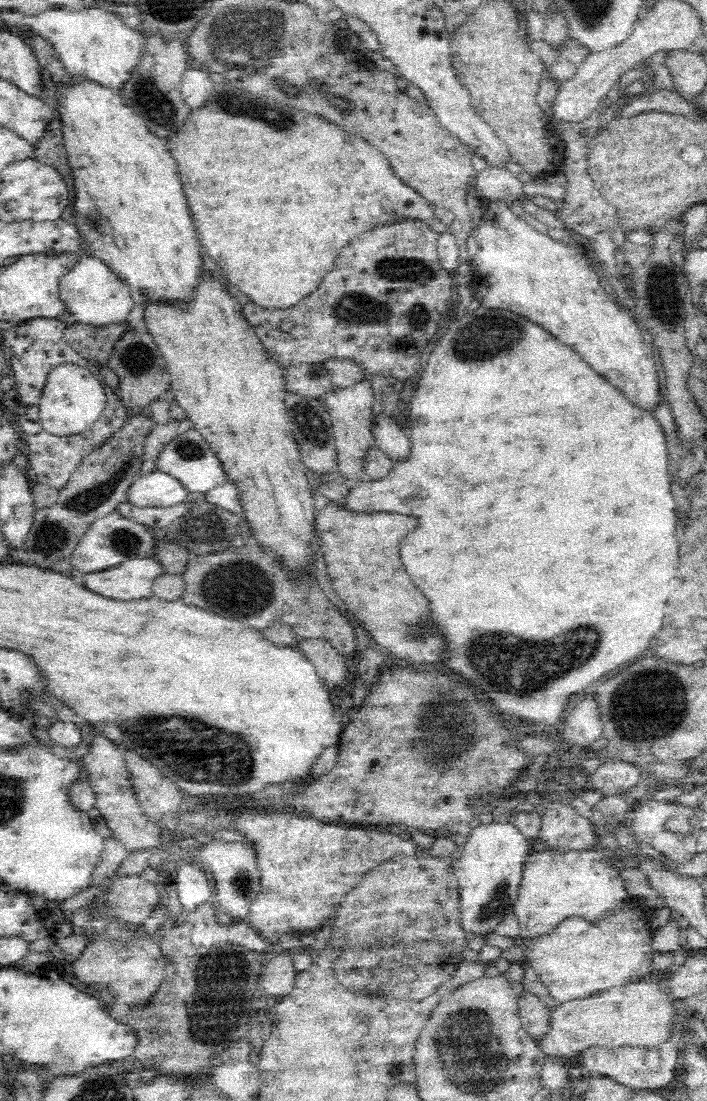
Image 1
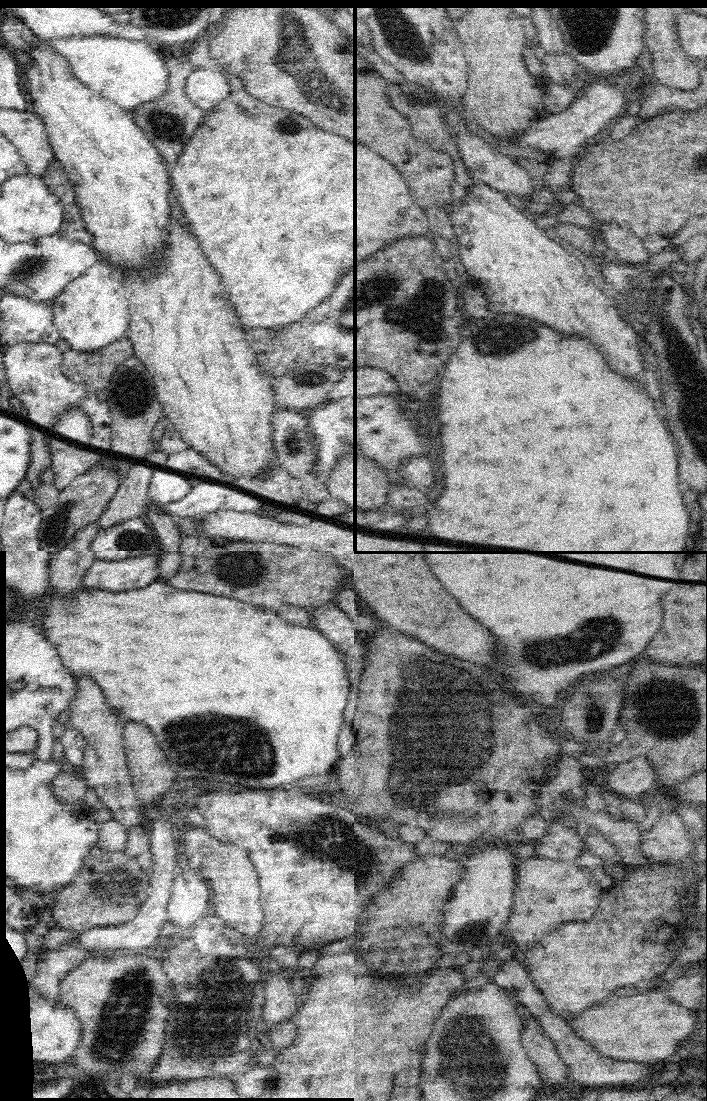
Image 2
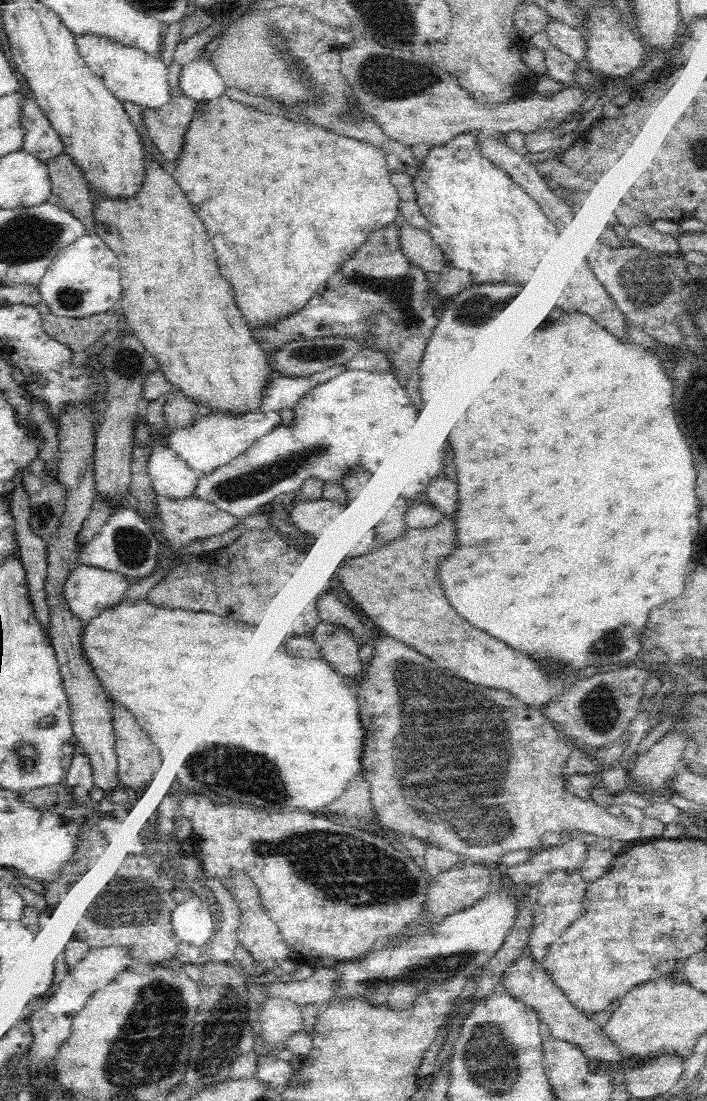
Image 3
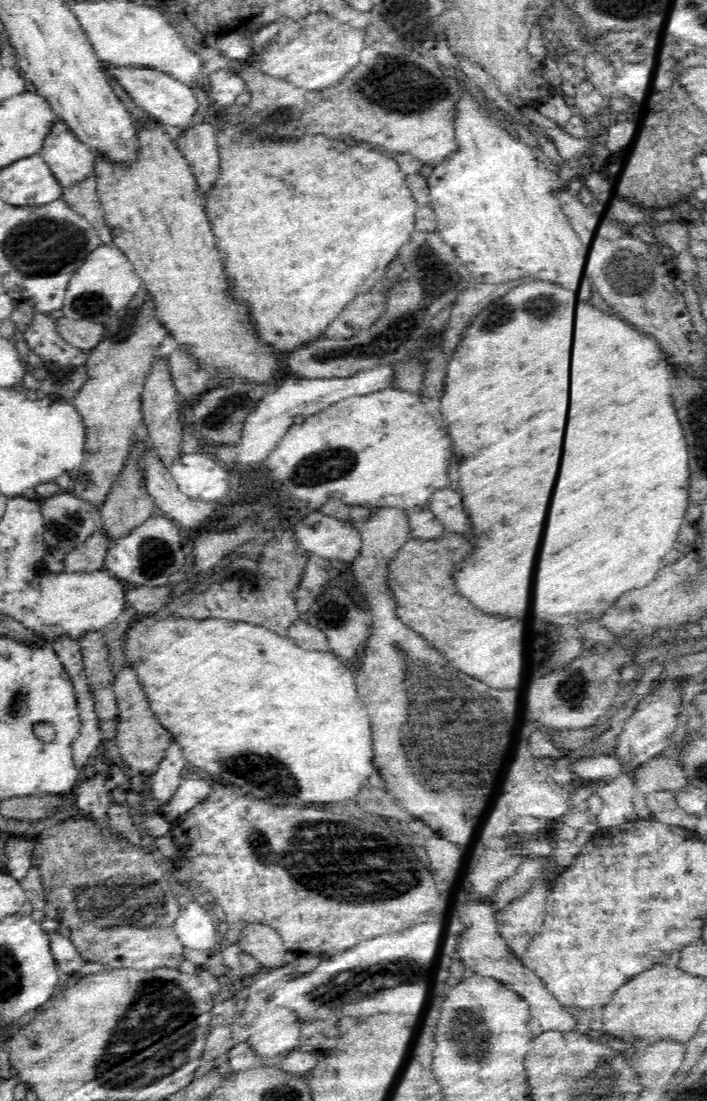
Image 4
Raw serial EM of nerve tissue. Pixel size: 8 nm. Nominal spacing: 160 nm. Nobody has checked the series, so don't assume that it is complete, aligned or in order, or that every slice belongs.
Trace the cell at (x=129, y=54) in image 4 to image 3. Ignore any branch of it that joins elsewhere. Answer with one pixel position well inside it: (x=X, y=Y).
(x=100, y=14)

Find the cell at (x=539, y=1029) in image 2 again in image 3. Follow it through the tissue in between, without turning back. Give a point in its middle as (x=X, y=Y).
(x=588, y=1096)

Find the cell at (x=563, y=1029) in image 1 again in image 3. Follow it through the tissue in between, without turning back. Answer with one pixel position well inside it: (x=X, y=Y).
(x=662, y=1015)

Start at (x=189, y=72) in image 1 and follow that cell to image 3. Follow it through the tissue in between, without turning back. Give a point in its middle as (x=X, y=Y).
(x=199, y=80)

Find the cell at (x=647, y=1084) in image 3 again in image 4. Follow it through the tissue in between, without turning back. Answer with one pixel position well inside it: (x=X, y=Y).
(x=654, y=1068)

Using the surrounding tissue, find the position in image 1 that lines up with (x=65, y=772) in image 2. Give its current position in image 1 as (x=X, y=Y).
(x=68, y=780)

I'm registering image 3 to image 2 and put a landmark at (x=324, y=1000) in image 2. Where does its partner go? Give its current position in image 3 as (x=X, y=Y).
(x=332, y=1005)

